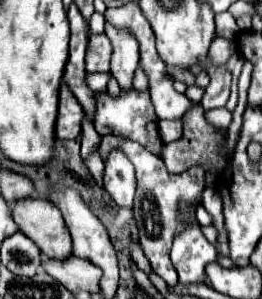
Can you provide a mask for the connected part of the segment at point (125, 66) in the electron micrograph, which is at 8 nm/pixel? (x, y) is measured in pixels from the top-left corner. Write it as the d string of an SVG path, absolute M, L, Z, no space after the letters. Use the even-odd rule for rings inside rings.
M106 22L106 36L112 42L110 74L118 80L120 88L132 88L132 76L138 66L138 42L130 30L116 28Z

